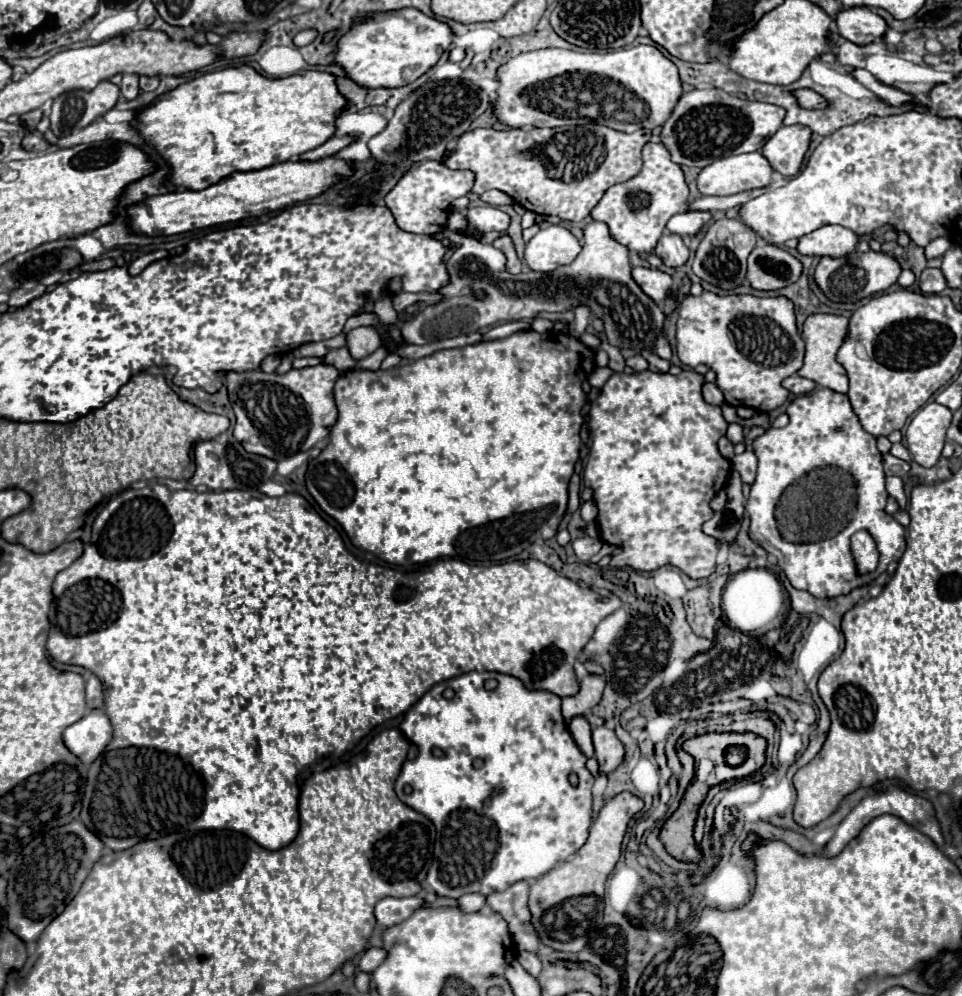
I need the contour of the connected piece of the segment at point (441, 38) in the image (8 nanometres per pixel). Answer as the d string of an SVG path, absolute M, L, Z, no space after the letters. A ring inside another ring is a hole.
M402 8L400 12L380 12L376 16L368 16L364 24L356 24L348 34L344 34L338 40L338 52L336 52L336 64L340 64L348 76L366 88L396 88L406 86L426 74L448 50L448 46L454 40L454 32L446 22L440 22L436 18L430 18L422 14L416 8Z

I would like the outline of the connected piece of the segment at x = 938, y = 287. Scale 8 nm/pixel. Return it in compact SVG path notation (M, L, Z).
M926 268L922 272L918 284L920 284L920 290L924 294L942 294L944 288L946 288L946 280L944 280L942 272L936 270L936 268Z

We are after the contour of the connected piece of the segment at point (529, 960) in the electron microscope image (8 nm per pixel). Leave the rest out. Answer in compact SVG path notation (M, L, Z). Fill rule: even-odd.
M518 952L518 960L520 960L520 964L524 966L524 970L528 974L538 978L538 974L542 970L542 962L540 962L540 958L534 952Z

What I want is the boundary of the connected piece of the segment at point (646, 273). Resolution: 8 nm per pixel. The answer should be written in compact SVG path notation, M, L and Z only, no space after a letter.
M632 268L632 278L634 282L642 288L646 296L650 296L654 302L662 302L672 286L672 278L660 270L650 270L650 268Z

